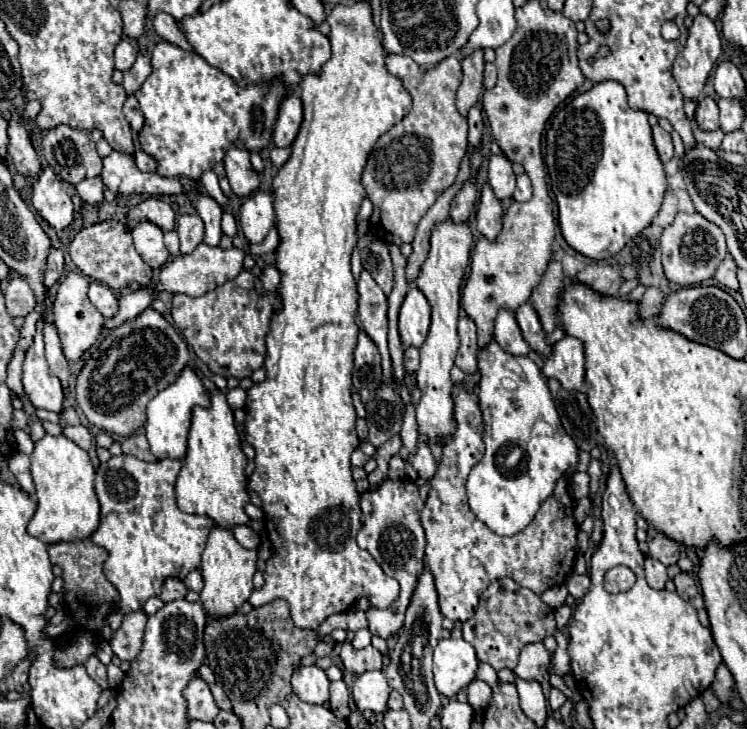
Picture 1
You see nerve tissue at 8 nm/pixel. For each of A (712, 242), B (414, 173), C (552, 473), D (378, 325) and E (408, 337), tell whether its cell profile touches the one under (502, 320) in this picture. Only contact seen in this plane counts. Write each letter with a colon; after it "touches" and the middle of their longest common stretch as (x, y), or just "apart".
A: apart
B: apart
C: touches (506, 351)
D: apart
E: apart

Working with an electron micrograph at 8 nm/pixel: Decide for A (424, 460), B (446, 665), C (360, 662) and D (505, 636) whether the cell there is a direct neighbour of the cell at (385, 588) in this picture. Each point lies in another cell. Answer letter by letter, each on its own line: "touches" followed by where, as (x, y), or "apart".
A: apart
B: apart
C: apart
D: apart

